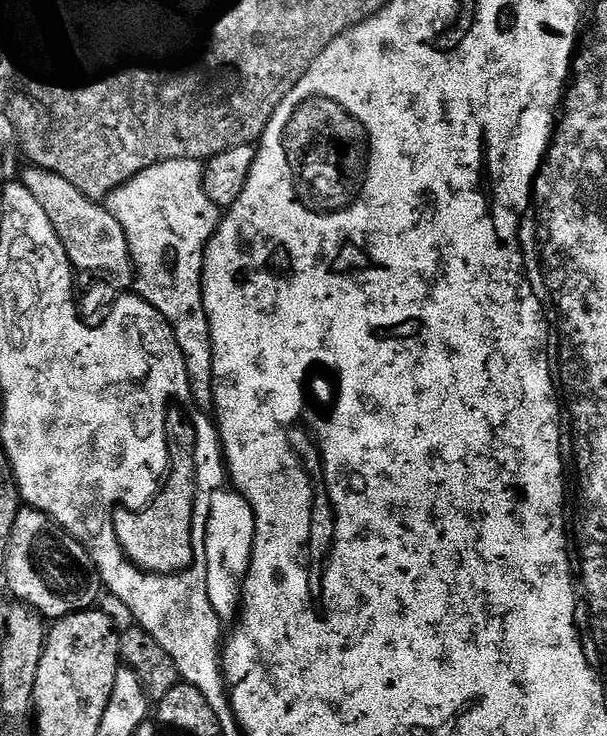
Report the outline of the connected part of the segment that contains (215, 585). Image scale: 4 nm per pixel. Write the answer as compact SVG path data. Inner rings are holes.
M234 490L214 493L210 498L208 524L204 540L204 560L208 578L204 581L211 608L221 623L231 623L238 614L242 594L241 576L251 563L253 542L256 537L256 516L248 504L248 500ZM230 568L236 576L228 576Z

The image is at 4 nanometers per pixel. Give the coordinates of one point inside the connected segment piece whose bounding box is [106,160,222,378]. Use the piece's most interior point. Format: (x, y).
(168, 219)

